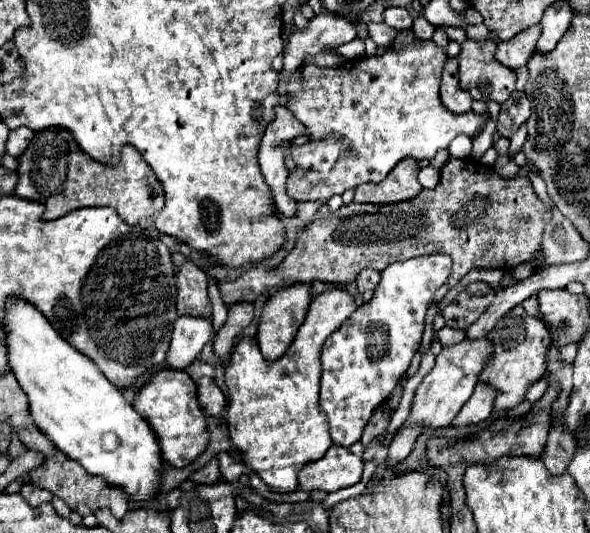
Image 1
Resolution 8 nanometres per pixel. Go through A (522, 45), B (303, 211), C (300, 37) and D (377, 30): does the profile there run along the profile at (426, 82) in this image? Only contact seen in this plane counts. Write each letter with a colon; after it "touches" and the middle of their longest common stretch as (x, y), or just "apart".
A: apart
B: touches (312, 201)
C: touches (293, 70)
D: touches (393, 40)

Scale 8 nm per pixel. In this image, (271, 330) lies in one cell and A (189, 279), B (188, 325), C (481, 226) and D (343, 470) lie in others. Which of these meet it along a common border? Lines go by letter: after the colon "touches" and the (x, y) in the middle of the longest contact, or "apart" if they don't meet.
A: apart
B: apart
C: touches (293, 284)
D: apart

